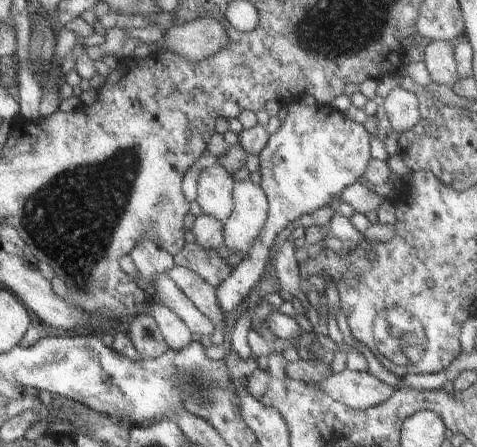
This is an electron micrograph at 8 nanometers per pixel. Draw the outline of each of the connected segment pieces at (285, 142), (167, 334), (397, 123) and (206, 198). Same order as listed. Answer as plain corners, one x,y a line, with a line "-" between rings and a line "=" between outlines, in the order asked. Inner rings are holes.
293,100
285,102
283,108
287,113
281,126
269,135
265,146
256,154
260,186
267,200
265,222
251,242
247,256
215,287
215,300
224,319
259,282
273,238
286,231
293,220
327,206
346,186
362,181
361,174
371,158
370,134
362,124
351,122
330,105
308,106
=
155,300
149,315
155,321
168,349
179,350
179,348
185,348
189,342
192,342
191,332
187,330
187,326
163,304
156,303
=
401,87
393,88
388,92
383,99
382,107
389,122
389,134
391,131
403,134
419,122
415,93
406,91
=
221,166
203,168
197,174
195,204
200,214
215,216
223,222
232,209
232,188
234,181

